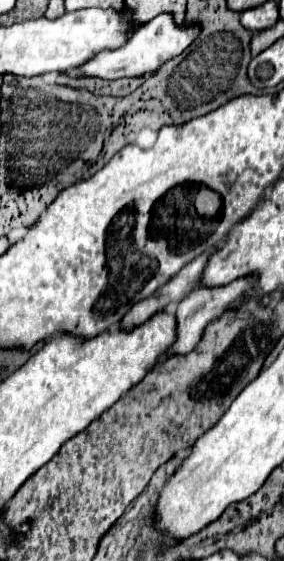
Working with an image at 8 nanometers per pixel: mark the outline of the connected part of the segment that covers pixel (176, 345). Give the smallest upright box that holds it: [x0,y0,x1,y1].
[166,277,256,357]

